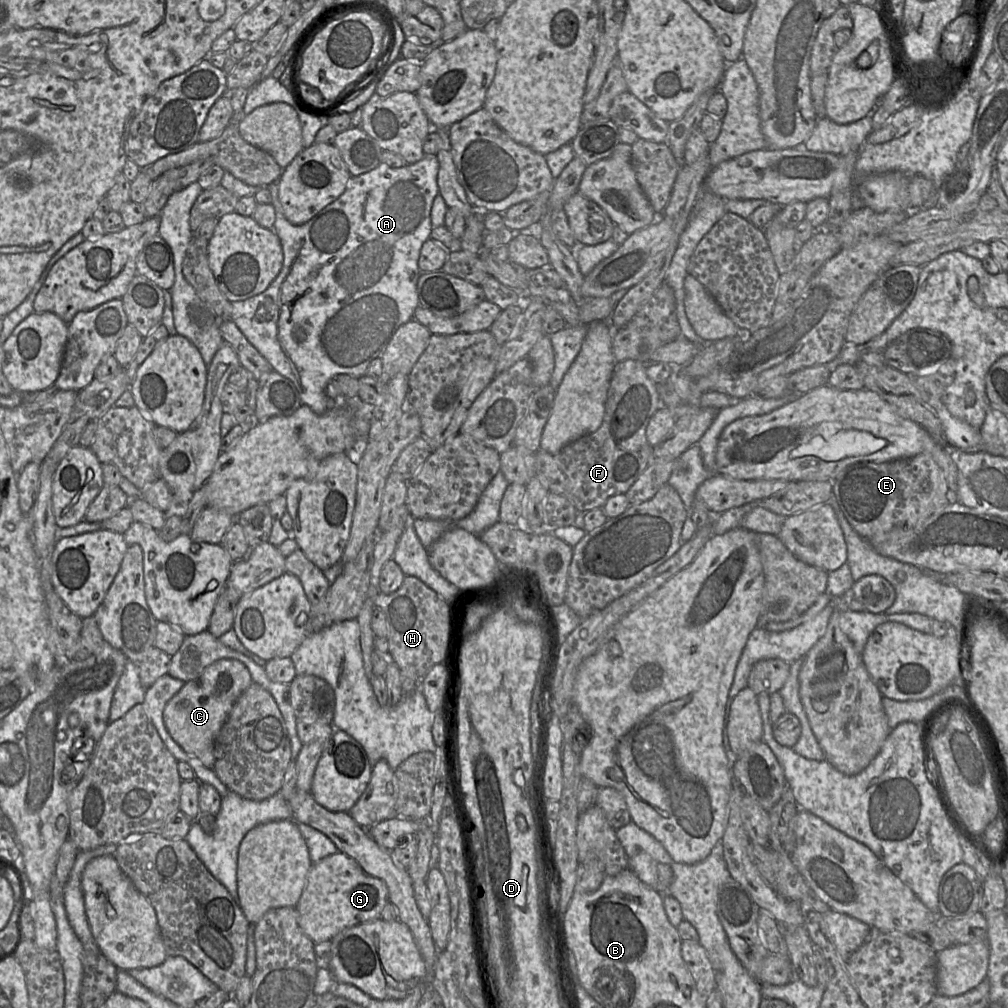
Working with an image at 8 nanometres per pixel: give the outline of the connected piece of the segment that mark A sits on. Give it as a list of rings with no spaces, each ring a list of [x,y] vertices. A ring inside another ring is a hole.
[[[425,155],[420,161],[404,167],[390,167],[387,164],[380,163],[378,167],[367,173],[351,177],[341,196],[323,208],[308,222],[298,226],[292,225],[283,215],[278,197],[279,180],[266,186],[271,194],[271,204],[276,214],[273,231],[279,237],[282,245],[283,266],[278,276],[264,292],[243,301],[231,302],[230,319],[270,363],[272,369],[294,383],[300,394],[302,404],[309,406],[318,415],[322,415],[334,407],[341,406],[339,402],[329,399],[325,394],[325,388],[333,377],[346,374],[359,379],[365,376],[369,364],[374,359],[381,358],[398,328],[413,319],[414,311],[419,306],[417,282],[422,274],[418,266],[420,250],[423,243],[431,236],[433,229],[431,209],[435,197],[439,194],[437,184],[438,170],[439,163],[436,155]]]

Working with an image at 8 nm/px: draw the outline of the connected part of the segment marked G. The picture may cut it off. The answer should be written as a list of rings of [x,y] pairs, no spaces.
[[[337,852],[312,863],[295,908],[303,933],[314,943],[319,943],[332,939],[347,928],[380,918],[387,902],[385,883],[366,874],[351,857]]]

